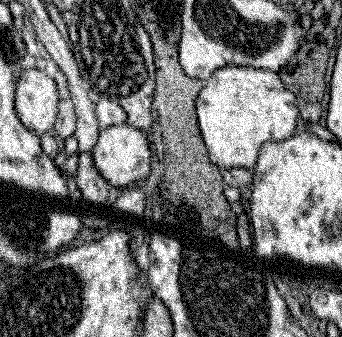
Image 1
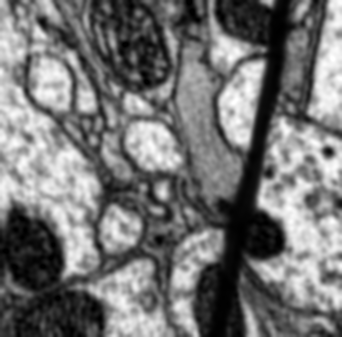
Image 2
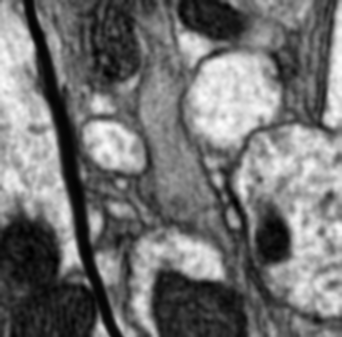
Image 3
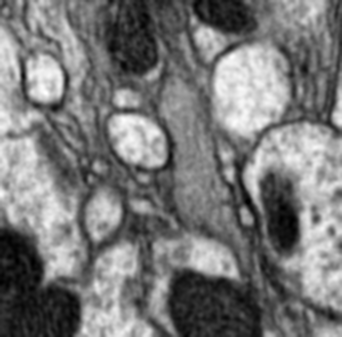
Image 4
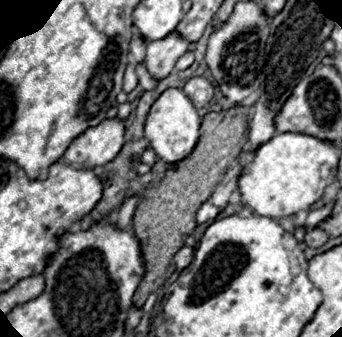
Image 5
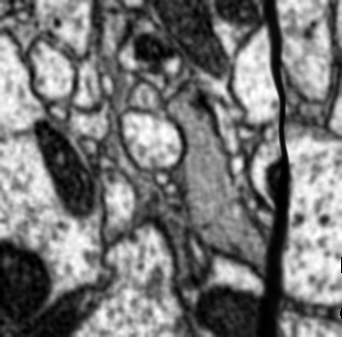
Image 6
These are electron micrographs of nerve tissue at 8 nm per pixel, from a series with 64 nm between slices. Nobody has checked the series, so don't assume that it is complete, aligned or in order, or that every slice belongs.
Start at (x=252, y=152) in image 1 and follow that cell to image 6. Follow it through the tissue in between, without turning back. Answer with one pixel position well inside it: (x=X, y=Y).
(x=264, y=71)

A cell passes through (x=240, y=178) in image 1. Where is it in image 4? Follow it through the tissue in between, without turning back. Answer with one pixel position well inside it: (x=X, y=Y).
(x=226, y=152)

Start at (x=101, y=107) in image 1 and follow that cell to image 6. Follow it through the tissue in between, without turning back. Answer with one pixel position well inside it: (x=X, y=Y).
(x=144, y=97)

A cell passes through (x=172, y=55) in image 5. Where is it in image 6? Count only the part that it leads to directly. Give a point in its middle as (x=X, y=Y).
(x=88, y=95)

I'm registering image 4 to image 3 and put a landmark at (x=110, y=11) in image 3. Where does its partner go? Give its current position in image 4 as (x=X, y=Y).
(x=123, y=8)

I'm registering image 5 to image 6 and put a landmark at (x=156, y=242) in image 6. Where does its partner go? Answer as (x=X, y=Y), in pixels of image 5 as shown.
(x=97, y=196)

